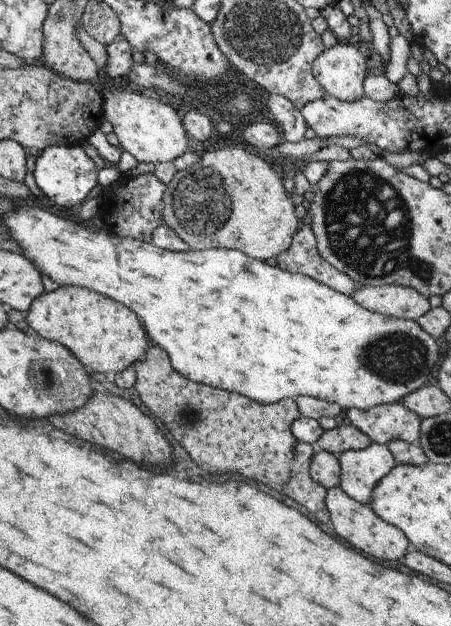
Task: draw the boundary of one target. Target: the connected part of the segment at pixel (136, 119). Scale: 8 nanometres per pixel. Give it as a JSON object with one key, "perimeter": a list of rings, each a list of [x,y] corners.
{"perimeter":[[[103,90],[104,115],[111,122],[118,136],[122,150],[130,152],[138,162],[168,163],[187,151],[188,134],[179,114],[169,104],[160,99],[143,96],[133,92],[117,92]]]}

